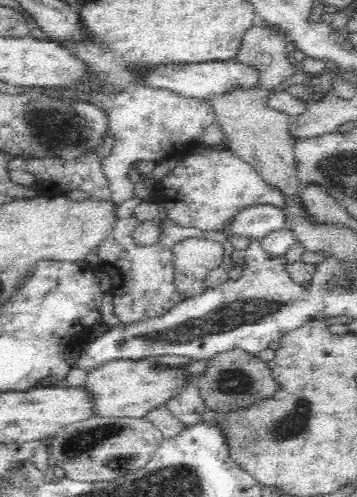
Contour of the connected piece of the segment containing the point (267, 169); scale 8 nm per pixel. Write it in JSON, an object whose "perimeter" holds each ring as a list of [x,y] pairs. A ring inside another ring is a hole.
{"perimeter":[[[234,82],[220,94],[210,94],[202,100],[212,109],[213,123],[222,131],[222,142],[226,148],[248,163],[254,172],[260,173],[266,183],[282,189],[292,199],[298,186],[291,136],[292,119],[270,105],[272,93],[272,88],[258,84],[240,86]]]}

